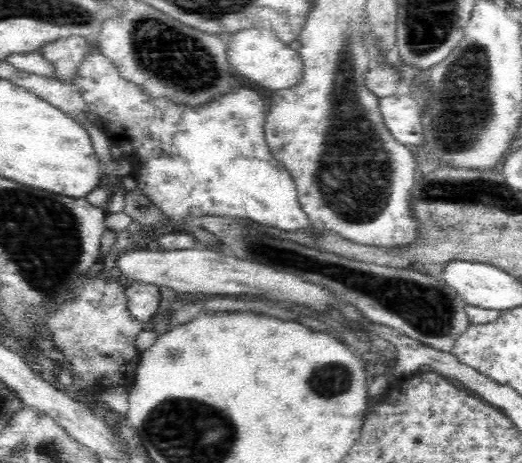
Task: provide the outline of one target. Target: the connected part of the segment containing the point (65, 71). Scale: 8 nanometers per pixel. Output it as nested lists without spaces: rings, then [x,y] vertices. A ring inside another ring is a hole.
[[[71,36],[69,39],[59,39],[43,45],[37,51],[54,67],[55,79],[72,84],[72,79],[76,76],[76,67],[93,45],[94,43],[87,39]]]

